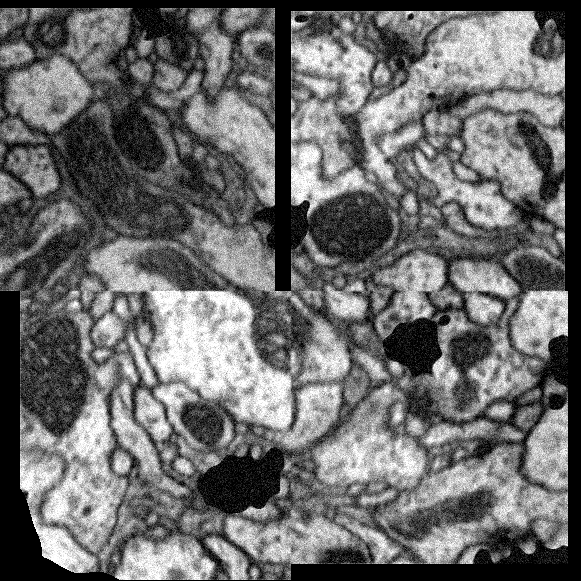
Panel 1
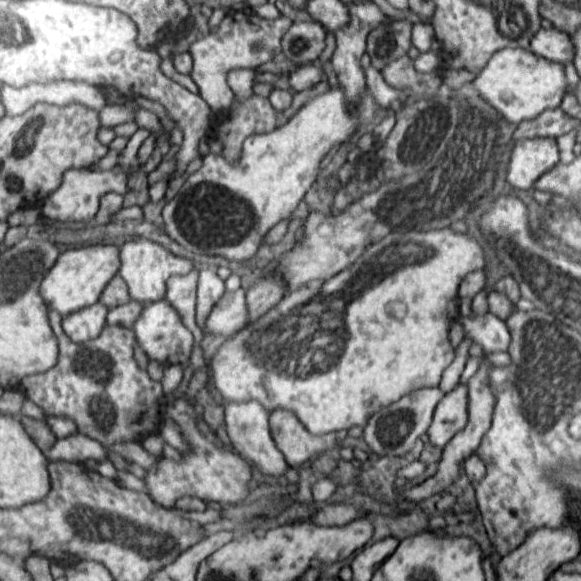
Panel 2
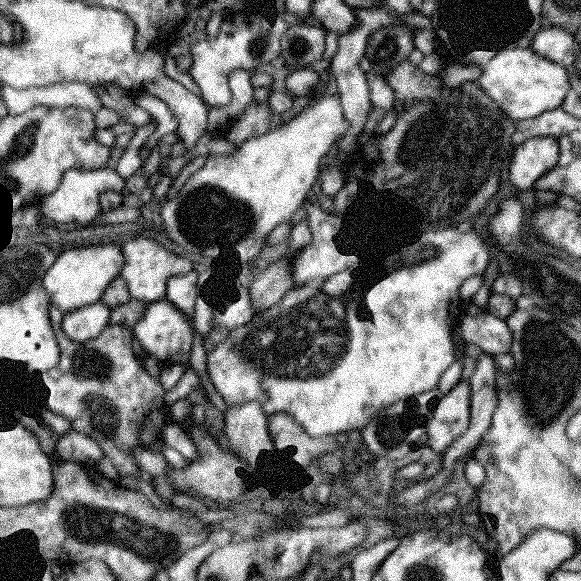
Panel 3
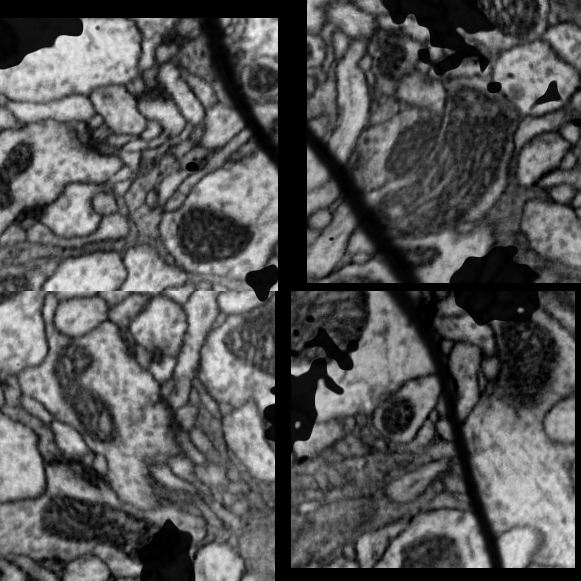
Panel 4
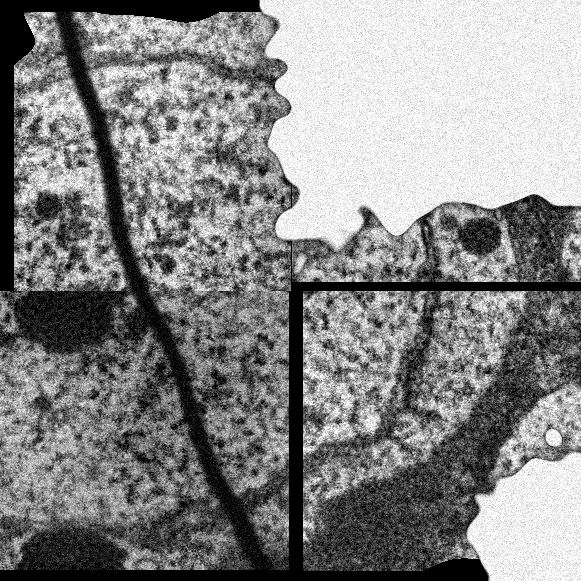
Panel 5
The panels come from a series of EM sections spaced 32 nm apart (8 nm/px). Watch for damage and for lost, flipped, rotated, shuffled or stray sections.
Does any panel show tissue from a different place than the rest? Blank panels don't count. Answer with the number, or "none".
5

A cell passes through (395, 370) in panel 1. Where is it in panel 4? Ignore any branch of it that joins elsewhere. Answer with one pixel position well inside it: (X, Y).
(161, 368)

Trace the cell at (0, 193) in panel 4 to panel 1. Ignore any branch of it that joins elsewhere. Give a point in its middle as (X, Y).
(545, 171)

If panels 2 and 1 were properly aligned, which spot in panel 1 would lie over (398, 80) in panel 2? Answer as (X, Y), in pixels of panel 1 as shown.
(166, 88)

